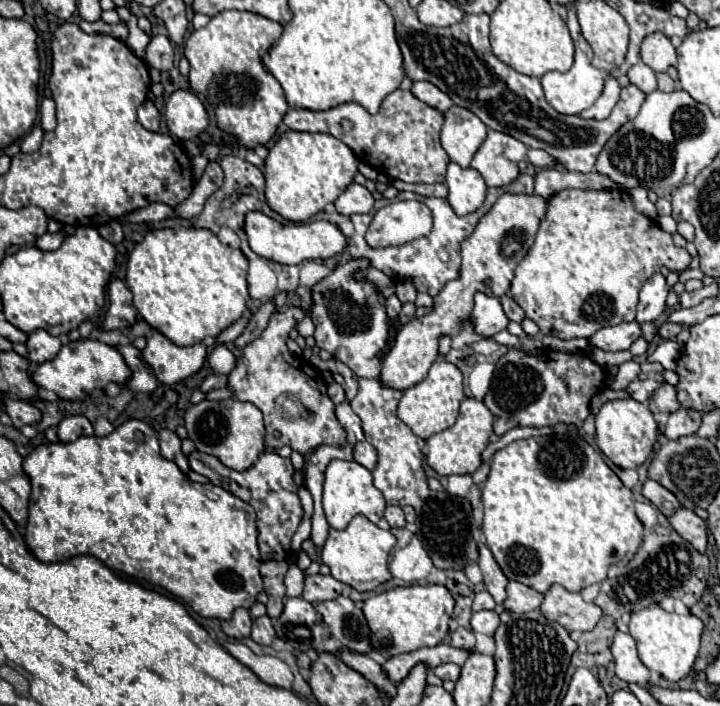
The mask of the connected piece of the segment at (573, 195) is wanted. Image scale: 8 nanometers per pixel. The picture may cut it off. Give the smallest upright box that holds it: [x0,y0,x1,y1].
[510,189,690,339]

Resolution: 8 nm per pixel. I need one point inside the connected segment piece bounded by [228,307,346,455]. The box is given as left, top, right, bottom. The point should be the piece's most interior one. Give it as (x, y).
(266, 375)

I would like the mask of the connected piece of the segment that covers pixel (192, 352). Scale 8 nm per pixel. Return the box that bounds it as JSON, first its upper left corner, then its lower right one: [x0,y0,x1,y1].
[142,331,206,385]

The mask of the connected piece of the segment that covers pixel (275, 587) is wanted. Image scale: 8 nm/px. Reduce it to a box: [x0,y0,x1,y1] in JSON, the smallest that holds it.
[260,561,288,619]

